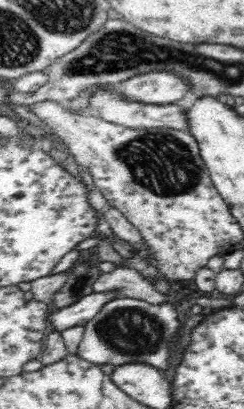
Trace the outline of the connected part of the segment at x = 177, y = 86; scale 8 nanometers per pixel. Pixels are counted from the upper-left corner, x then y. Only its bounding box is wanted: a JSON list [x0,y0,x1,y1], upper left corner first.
[118,72,190,104]

